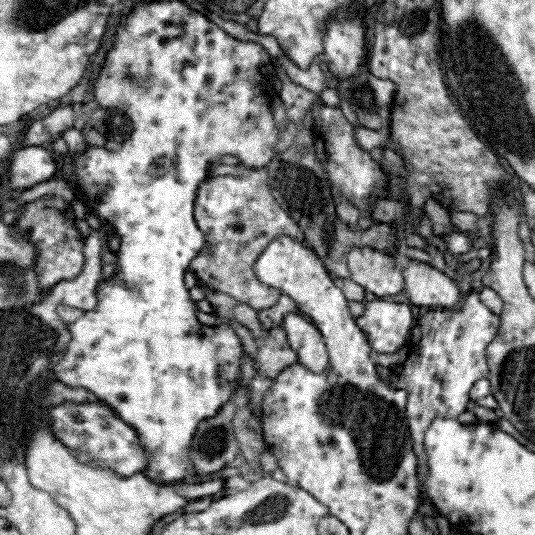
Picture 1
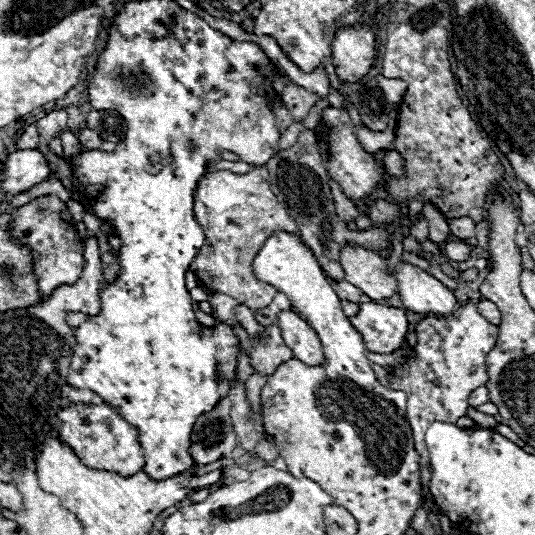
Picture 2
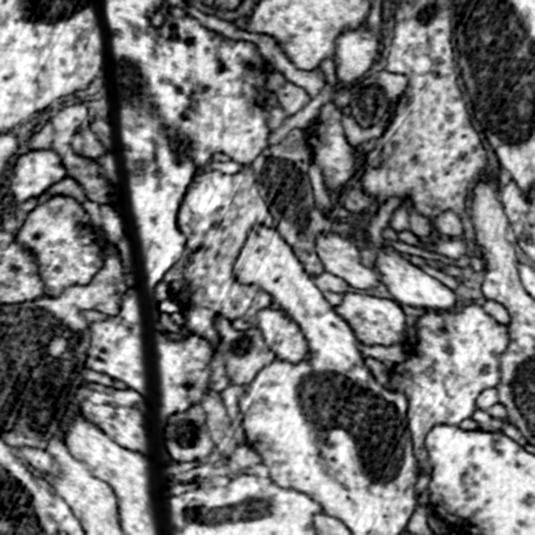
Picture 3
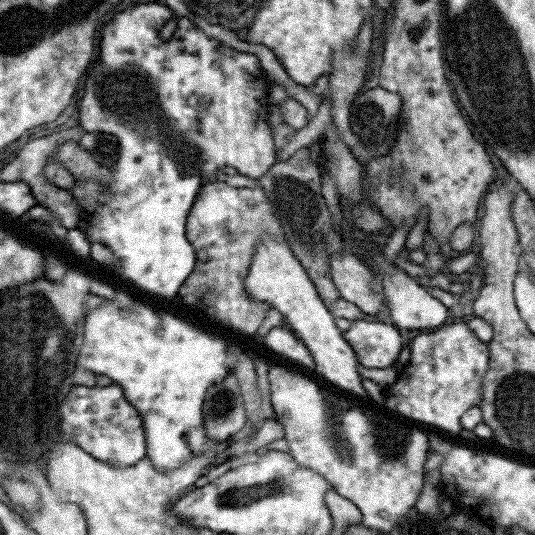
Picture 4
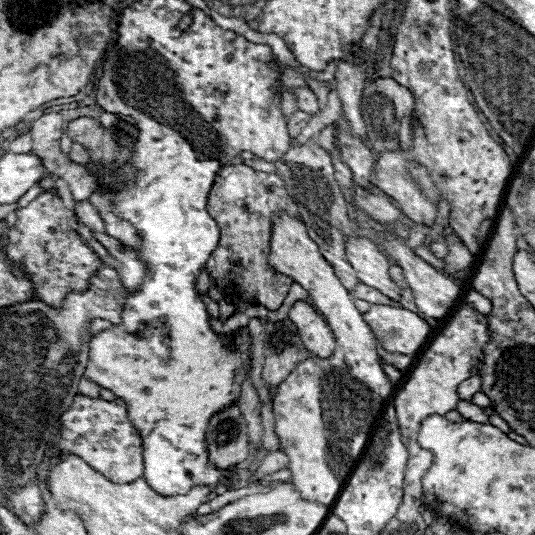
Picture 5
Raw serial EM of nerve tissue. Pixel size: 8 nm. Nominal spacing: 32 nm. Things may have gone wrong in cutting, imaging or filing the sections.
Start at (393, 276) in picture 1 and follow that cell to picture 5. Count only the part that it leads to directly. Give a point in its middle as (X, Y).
(370, 263)

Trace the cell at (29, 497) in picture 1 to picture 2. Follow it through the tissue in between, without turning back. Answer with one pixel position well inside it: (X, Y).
(58, 532)

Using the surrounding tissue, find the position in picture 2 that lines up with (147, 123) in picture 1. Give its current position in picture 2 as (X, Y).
(141, 121)

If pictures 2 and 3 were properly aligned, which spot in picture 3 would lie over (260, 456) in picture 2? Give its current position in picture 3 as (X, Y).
(240, 463)

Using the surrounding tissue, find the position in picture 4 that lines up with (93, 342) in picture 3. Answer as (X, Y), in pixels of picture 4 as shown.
(85, 335)

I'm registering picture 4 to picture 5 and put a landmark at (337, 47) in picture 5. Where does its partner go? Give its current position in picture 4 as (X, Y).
(328, 62)

